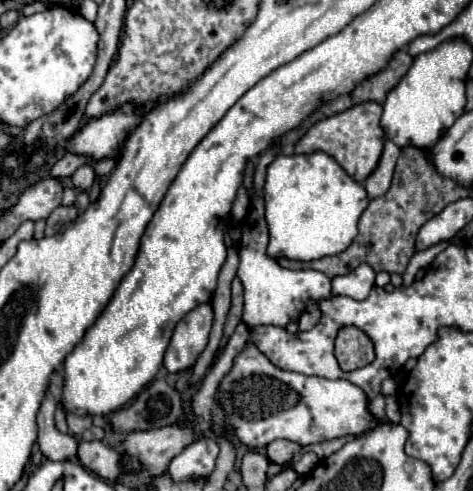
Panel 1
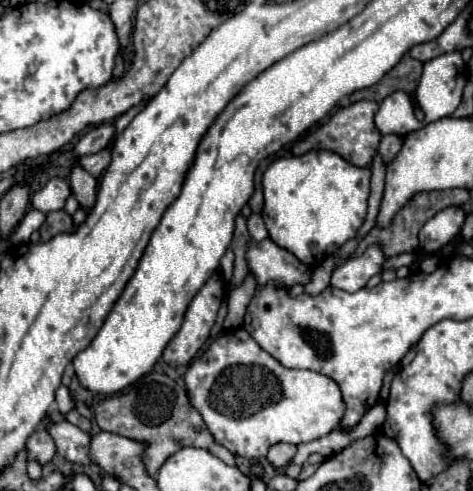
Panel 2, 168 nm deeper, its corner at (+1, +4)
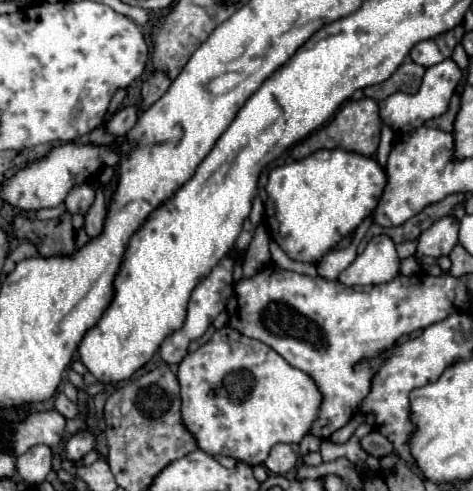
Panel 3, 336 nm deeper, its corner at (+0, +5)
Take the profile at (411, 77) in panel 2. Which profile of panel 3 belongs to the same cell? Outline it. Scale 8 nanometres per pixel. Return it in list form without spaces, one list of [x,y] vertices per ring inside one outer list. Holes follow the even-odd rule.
[[[404,61],[390,79],[386,79],[384,83],[378,83],[378,85],[372,85],[372,87],[366,87],[364,89],[364,97],[370,97],[370,99],[376,99],[376,101],[382,101],[386,99],[388,95],[392,93],[398,93],[398,91],[404,91],[408,95],[414,95],[414,91],[418,91],[420,83],[422,83],[422,75],[424,75],[424,67],[414,63],[414,61]]]

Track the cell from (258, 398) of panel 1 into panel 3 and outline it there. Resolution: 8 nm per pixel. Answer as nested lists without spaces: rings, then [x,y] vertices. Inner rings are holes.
[[[232,327],[218,329],[206,345],[188,353],[178,365],[178,381],[182,417],[198,439],[200,449],[208,455],[230,455],[252,467],[264,463],[274,445],[300,443],[302,437],[310,433],[310,423],[318,419],[318,407],[322,405],[322,393],[310,375],[288,365],[272,347],[250,339]]]

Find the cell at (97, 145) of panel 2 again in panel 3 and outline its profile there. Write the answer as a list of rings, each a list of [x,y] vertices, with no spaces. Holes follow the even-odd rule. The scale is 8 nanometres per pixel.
[[[126,107],[122,109],[120,113],[116,113],[108,123],[106,123],[106,129],[112,133],[112,135],[124,135],[126,131],[130,131],[134,127],[138,119],[138,109],[136,107]]]

